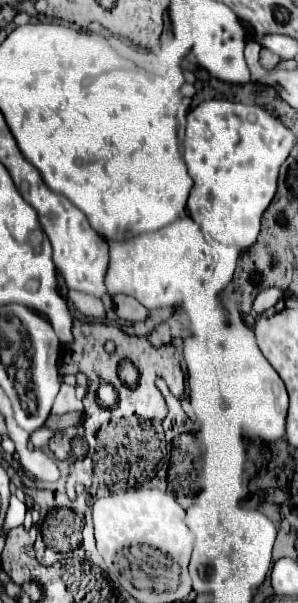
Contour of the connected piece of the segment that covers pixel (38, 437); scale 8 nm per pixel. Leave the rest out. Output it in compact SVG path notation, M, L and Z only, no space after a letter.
M35 430L31 434L31 446L33 448L43 448L43 446L49 444L51 436L53 436L53 430Z

